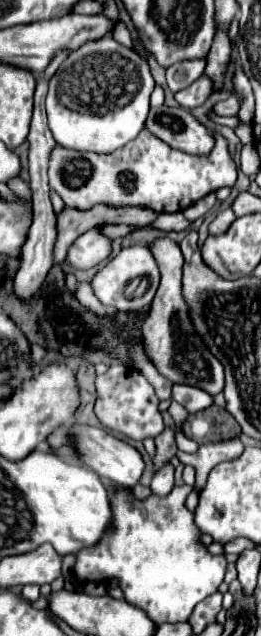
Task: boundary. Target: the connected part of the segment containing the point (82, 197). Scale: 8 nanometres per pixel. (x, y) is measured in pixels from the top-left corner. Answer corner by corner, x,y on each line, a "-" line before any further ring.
143,129
137,139
109,155
55,147
49,161
51,189
67,207
77,209
91,209
95,203
105,203
139,205
153,209
155,213
175,213
185,211
189,205
221,187
233,187
235,181
237,167
229,155
227,141
221,135
215,135
213,151
203,157
177,151

